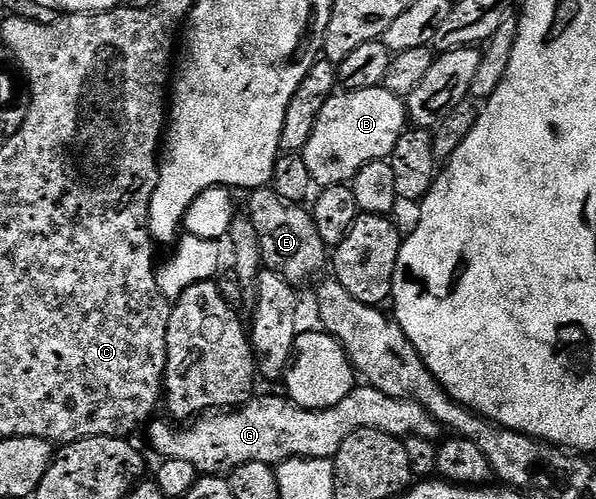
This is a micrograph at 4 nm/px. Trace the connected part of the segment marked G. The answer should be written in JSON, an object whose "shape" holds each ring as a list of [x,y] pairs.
{"shape":[[[367,384],[357,385],[356,389],[350,392],[350,396],[346,396],[346,400],[342,400],[342,404],[334,404],[334,408],[326,408],[325,410],[304,410],[284,396],[281,398],[256,396],[243,406],[229,409],[227,412],[216,412],[211,416],[201,417],[191,424],[173,424],[168,420],[165,420],[166,422],[156,421],[149,421],[146,431],[148,430],[148,442],[160,453],[159,457],[161,459],[190,460],[190,464],[194,464],[196,471],[204,476],[227,476],[242,464],[250,464],[251,462],[261,462],[275,468],[281,462],[291,458],[332,460],[335,459],[338,448],[342,448],[346,436],[359,430],[386,432],[401,440],[406,438],[436,440],[442,434],[440,422],[434,420],[434,416],[430,416],[430,412],[426,412],[426,408],[422,408],[417,402],[410,402],[405,398],[386,396],[386,392],[378,392],[373,386]]]}

